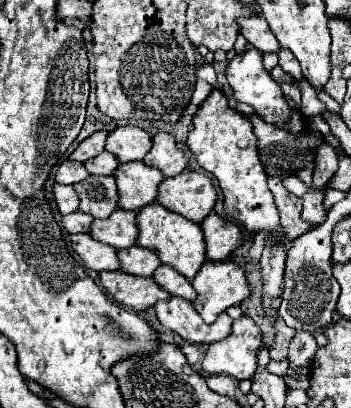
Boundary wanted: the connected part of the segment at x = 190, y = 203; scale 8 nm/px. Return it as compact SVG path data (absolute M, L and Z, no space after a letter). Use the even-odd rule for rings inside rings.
M183 170L159 184L157 202L171 212L177 212L193 222L201 222L211 214L217 200L215 186L209 176L193 170Z

